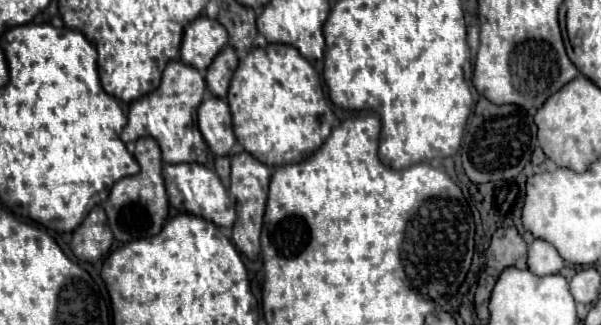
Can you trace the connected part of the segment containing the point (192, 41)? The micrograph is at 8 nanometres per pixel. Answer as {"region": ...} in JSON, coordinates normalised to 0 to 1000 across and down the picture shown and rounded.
{"region":[[[331,49],[308,86],[298,178],[331,222],[341,222],[361,160],[378,135],[378,117],[371,74],[344,49]]]}

